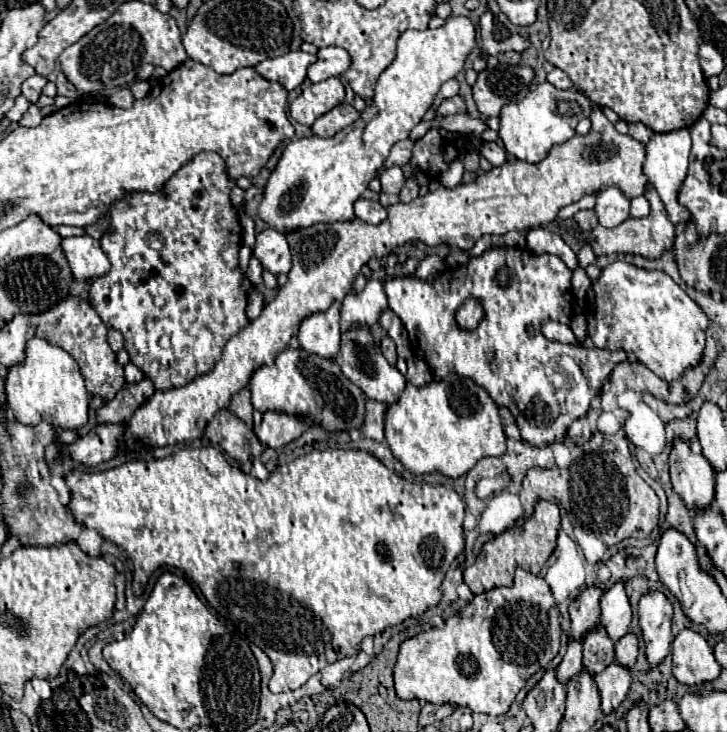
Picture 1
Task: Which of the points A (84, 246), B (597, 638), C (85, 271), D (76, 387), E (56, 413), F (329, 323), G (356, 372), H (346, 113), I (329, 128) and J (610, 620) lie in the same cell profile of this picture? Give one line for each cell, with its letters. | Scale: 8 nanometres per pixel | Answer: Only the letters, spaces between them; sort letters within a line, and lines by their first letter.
A C
B
D E
F
G
H I
J

